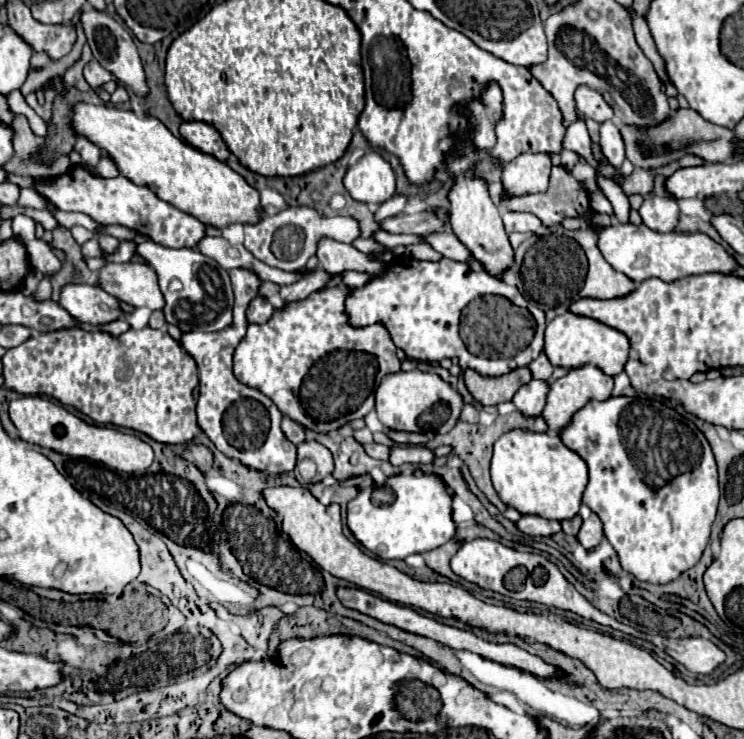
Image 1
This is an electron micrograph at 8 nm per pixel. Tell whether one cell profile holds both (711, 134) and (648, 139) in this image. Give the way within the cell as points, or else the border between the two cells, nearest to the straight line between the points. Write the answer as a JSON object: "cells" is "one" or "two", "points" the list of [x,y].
{"cells":"one","points":[[680,134]]}

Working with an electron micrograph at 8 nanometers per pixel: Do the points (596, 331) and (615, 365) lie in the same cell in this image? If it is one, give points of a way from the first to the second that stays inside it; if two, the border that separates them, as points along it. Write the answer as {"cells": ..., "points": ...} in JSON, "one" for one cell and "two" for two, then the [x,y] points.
{"cells":"one","points":[[602,346],[610,353]]}

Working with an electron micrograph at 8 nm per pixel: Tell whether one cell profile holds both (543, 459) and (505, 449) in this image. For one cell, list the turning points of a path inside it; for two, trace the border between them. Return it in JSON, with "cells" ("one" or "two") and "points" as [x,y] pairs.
{"cells":"one","points":[[525,465],[505,457]]}

